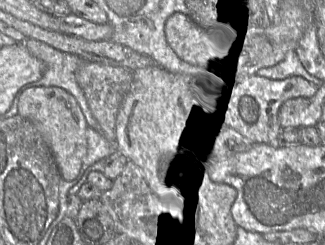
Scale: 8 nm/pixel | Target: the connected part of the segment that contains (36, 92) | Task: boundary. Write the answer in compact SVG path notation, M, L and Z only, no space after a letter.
M34 87L20 96L18 114L31 121L50 148L65 181L76 179L87 154L87 121L73 95L60 87Z

